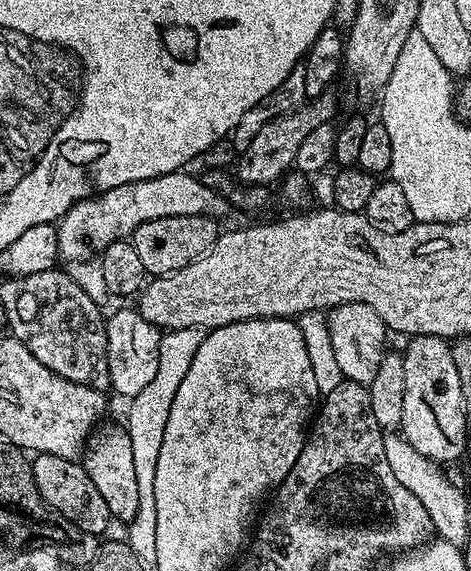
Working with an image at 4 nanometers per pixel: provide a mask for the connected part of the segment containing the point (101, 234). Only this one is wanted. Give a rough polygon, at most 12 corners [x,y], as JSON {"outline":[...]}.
{"outline":[[187,171],[78,201],[59,256],[86,261],[166,217],[222,218],[226,198]]}

